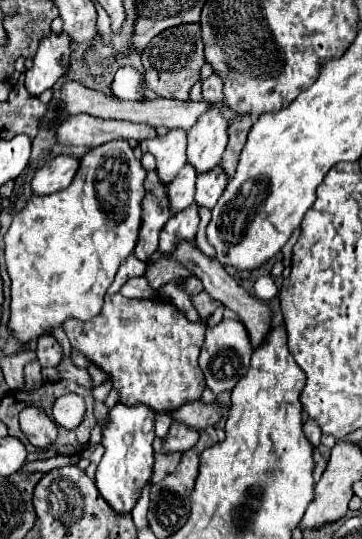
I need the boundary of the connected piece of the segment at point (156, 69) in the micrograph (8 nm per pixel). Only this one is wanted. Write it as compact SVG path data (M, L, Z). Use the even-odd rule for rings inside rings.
M177 25L165 29L161 35L153 37L151 43L141 53L141 63L145 67L145 85L165 99L189 99L189 89L199 81L199 71L205 65L203 43L199 25Z

